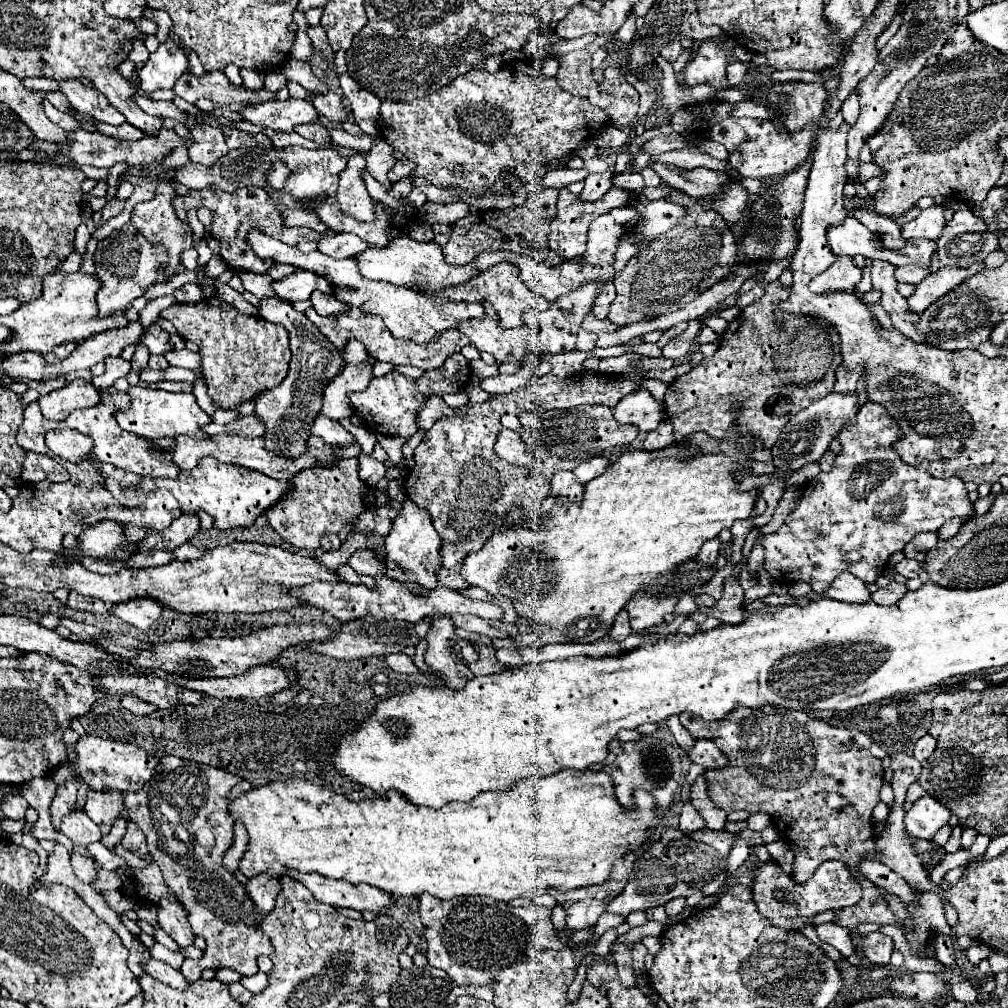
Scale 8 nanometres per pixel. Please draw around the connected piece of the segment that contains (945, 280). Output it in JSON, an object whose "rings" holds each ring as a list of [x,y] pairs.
{"rings":[[[973,264],[969,268],[939,268],[935,274],[923,278],[923,282],[919,282],[915,286],[915,292],[907,298],[907,308],[913,314],[921,314],[927,306],[931,306],[939,296],[943,296],[945,292],[953,290],[955,286],[959,286],[965,278],[977,274],[979,270],[983,270],[983,264]]]}

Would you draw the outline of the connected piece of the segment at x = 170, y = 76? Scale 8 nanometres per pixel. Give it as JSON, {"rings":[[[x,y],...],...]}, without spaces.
{"rings":[[[173,40],[159,44],[149,60],[139,68],[137,86],[141,92],[153,92],[157,88],[173,88],[181,74],[187,72],[187,56],[177,48]]]}

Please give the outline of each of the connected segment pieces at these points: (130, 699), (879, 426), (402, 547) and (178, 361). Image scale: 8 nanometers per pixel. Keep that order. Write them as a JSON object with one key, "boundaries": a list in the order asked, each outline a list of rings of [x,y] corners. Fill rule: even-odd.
{"boundaries":[[[[125,694],[123,696],[123,706],[125,706],[125,710],[129,710],[135,716],[145,716],[145,714],[153,712],[151,710],[151,702],[143,702],[141,698],[135,698],[133,694]]],[[[867,402],[857,418],[857,426],[847,424],[839,432],[841,452],[835,456],[835,464],[831,472],[821,472],[807,483],[805,491],[797,508],[787,516],[781,528],[773,534],[765,534],[759,538],[765,550],[765,564],[763,568],[769,572],[771,578],[779,582],[797,582],[803,580],[811,584],[817,594],[823,594],[827,586],[839,576],[841,572],[851,572],[863,582],[875,582],[875,578],[885,570],[887,558],[893,552],[903,550],[903,546],[921,532],[937,532],[947,520],[959,516],[969,518],[973,514],[973,504],[967,498],[965,482],[957,476],[953,478],[933,478],[925,470],[917,470],[905,462],[901,462],[899,454],[891,448],[895,440],[901,438],[901,430],[895,420],[887,414],[887,410],[875,402]],[[855,550],[861,554],[857,564],[847,564],[845,554]]],[[[409,498],[401,502],[401,510],[393,520],[389,536],[385,538],[385,550],[389,578],[399,582],[417,582],[423,594],[437,586],[435,572],[441,566],[441,540],[437,530],[433,528],[431,514],[427,514],[427,510],[423,510],[421,506],[415,506],[415,502],[411,502]]],[[[171,350],[169,354],[165,354],[165,358],[171,366],[181,366],[181,368],[189,368],[189,370],[197,370],[201,364],[199,354],[189,352],[189,350]]]]}

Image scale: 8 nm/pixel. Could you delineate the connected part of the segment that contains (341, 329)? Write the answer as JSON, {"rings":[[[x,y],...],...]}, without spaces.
{"rings":[[[347,306],[345,314],[337,314],[333,318],[325,318],[325,316],[319,316],[313,308],[309,308],[305,312],[309,316],[309,320],[341,350],[347,346],[349,340],[359,340],[365,344],[367,352],[375,358],[375,360],[383,360],[383,362],[391,362],[391,364],[405,364],[405,366],[417,366],[421,368],[423,372],[427,370],[437,370],[439,366],[443,366],[445,358],[449,354],[455,354],[455,352],[461,352],[463,346],[471,344],[471,340],[461,334],[459,330],[445,330],[443,334],[439,334],[439,338],[435,342],[429,342],[427,346],[423,344],[417,344],[417,342],[411,342],[411,340],[395,340],[393,334],[387,330],[383,318],[379,318],[377,314],[367,314],[363,310],[359,310],[357,306]]]}

